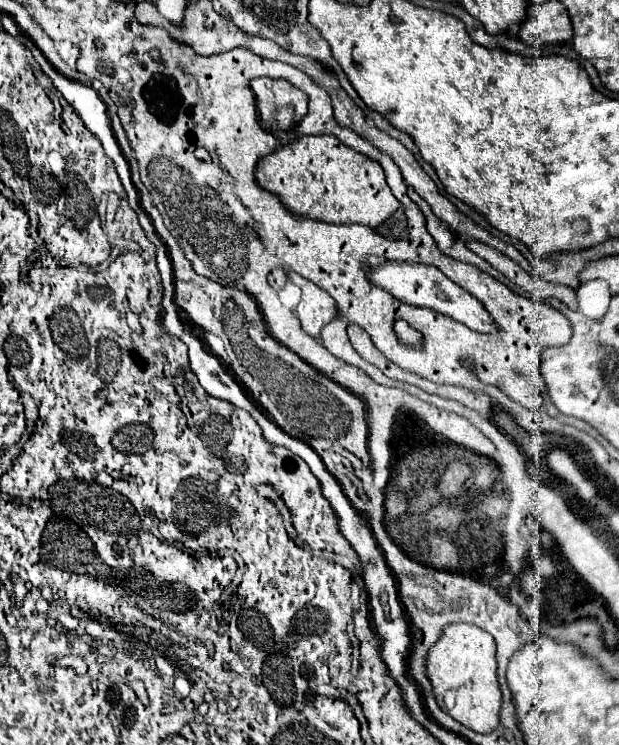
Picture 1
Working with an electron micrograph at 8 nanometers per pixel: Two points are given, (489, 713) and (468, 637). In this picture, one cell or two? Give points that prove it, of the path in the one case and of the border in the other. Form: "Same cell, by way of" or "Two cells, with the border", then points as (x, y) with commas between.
Same cell, by way of (479, 675)

